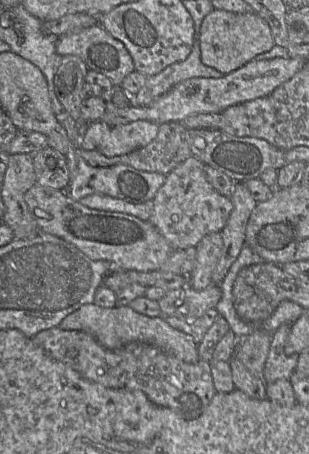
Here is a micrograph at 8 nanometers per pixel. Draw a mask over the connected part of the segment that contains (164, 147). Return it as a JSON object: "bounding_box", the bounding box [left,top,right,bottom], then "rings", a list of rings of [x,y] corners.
{"bounding_box":[80,122,192,175],"rings":[[[169,122],[159,124],[159,130],[156,138],[148,145],[136,149],[128,154],[106,157],[98,151],[81,149],[80,155],[89,165],[93,167],[110,167],[118,164],[124,164],[137,170],[167,175],[186,159],[191,157],[192,152],[188,143],[187,128],[181,122]]]}

